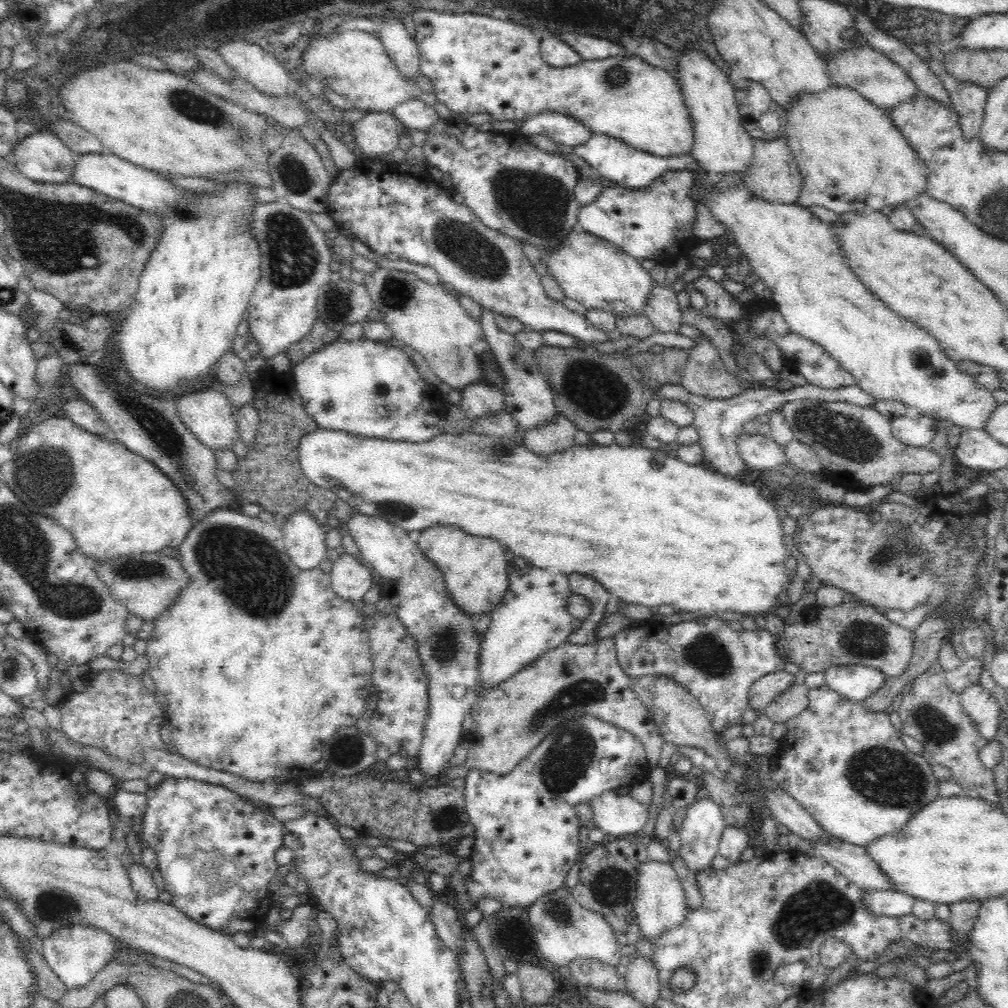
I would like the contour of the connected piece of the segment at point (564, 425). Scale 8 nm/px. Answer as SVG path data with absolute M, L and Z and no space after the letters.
M557 413L552 422L525 430L523 443L538 456L554 454L570 448L574 443L577 427L563 414Z

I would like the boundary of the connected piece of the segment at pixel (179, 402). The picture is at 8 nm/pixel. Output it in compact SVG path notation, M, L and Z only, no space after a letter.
M206 388L200 392L183 393L174 395L178 416L181 421L192 431L192 434L204 446L212 450L232 450L234 442L239 439L236 426L236 408L228 397L214 388Z

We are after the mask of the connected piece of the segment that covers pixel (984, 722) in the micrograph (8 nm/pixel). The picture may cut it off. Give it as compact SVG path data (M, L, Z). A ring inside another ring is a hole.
M980 683L970 685L959 695L964 713L973 720L978 733L987 742L996 740L1000 717L1003 715L996 698Z

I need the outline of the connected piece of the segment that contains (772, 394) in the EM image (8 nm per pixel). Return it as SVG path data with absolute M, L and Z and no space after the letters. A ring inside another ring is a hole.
M668 384L657 389L656 397L659 399L678 400L687 404L693 410L695 419L692 425L698 431L698 443L702 447L701 464L734 480L740 480L744 476L744 470L746 470L747 464L742 460L740 453L737 451L736 438L743 432L744 424L748 420L752 420L752 418L761 419L761 415L769 414L772 410L780 408L785 402L796 399L842 401L865 407L870 407L874 402L878 401L857 385L844 386L837 389L825 389L810 384L794 386L790 390L778 390L776 387L760 387L758 390L749 389L747 392L728 399L712 399L696 396L688 393L681 384Z

